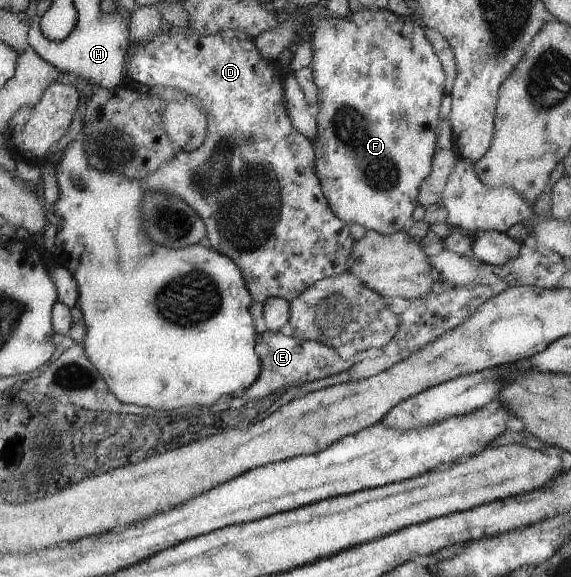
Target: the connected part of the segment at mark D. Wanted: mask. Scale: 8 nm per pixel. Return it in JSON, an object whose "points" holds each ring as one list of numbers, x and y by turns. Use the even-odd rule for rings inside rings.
{"points":[[167,26,158,30,158,32,154,32,146,42,131,43,128,64,126,65,126,77,130,80,143,84,145,87,174,88,178,92,188,94,196,104,202,106,208,122,206,138,202,146,190,152,181,151,170,162,162,164,158,170,150,173,150,176,142,181,143,192,144,190,146,192,150,192,150,190,160,192,162,190,164,194,170,194,170,196,176,196,176,198,184,200,202,218,202,222,206,226,207,236,205,244,222,253,222,256,228,256,242,270,242,276,244,276,246,288,248,288,250,296,256,302,260,302,260,304,272,297,280,297,287,301,294,300,296,296,300,296,304,292,304,289,310,288,312,284,316,284,316,281,324,277,334,277,347,272,348,264,346,262,348,262,348,256,350,256,354,244,354,240,350,236,350,225,340,220,332,212,322,192,320,179,315,171,316,155,314,142,308,140,306,136,302,136,294,128,294,125,290,122,290,118,288,118,283,85,287,72,287,68,284,68,278,60,266,60,262,54,258,54,253,38,250,38,248,34,244,34,244,32,240,32,239,30,223,30,218,32,218,34,202,36,202,34,198,34,198,32,191,29,171,28]]}

